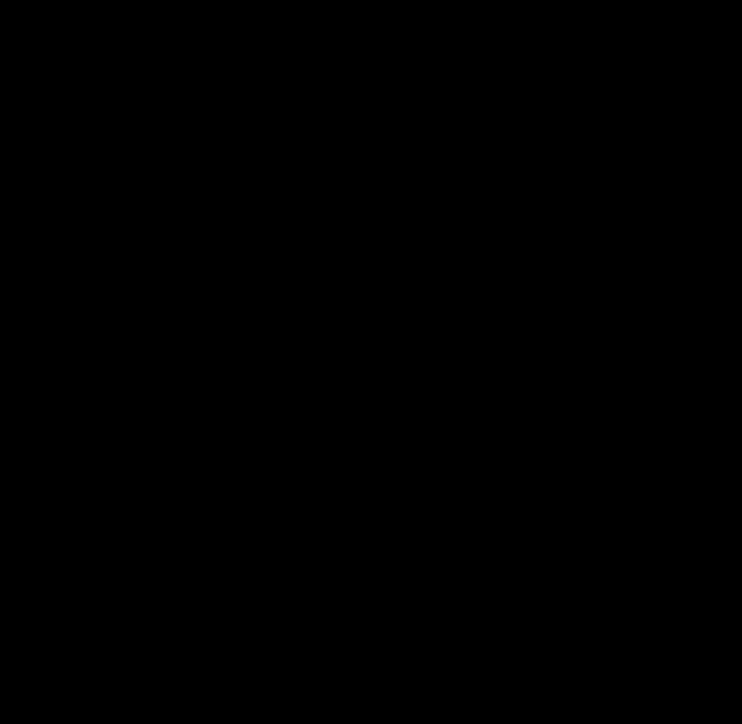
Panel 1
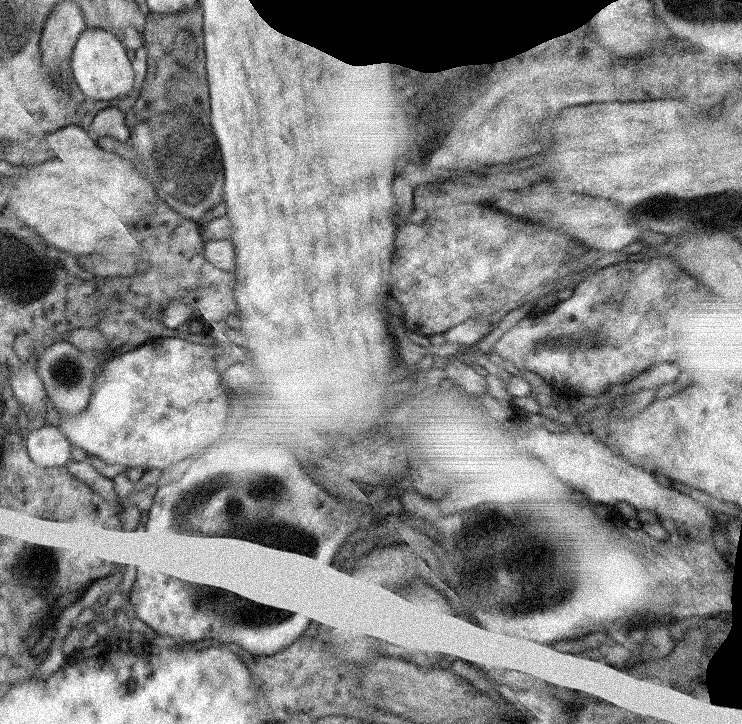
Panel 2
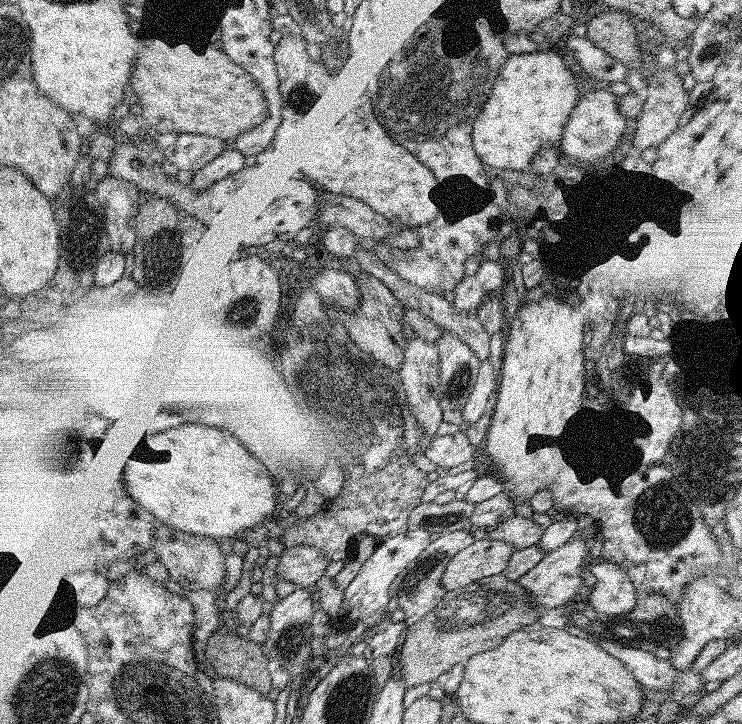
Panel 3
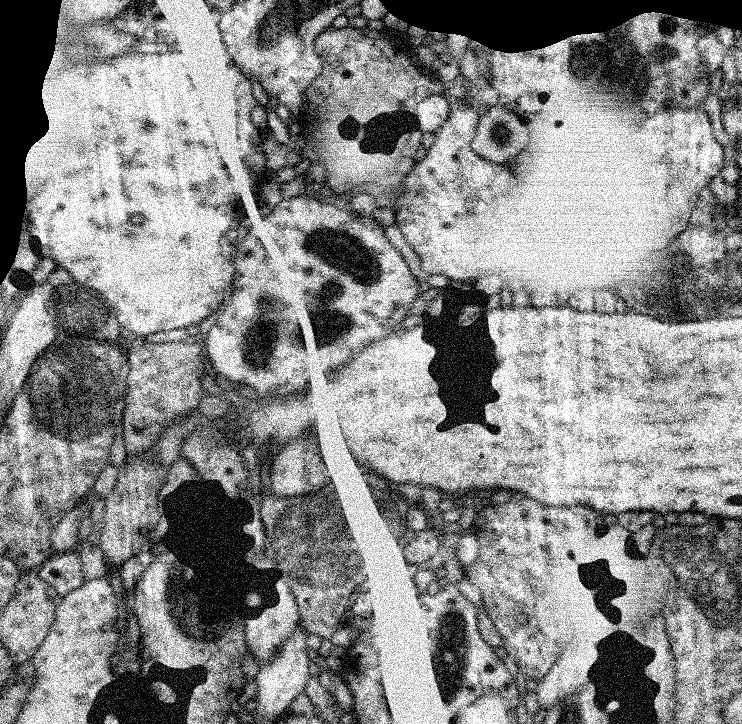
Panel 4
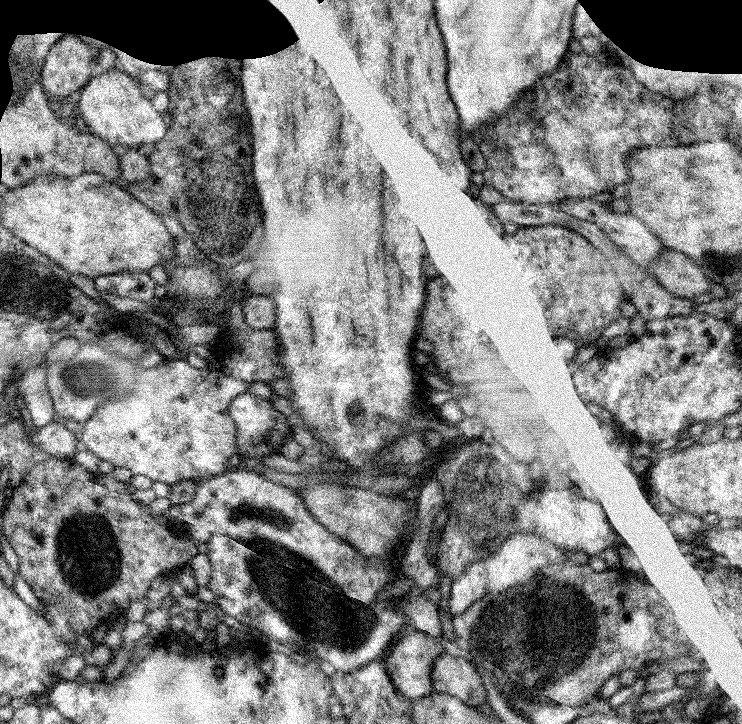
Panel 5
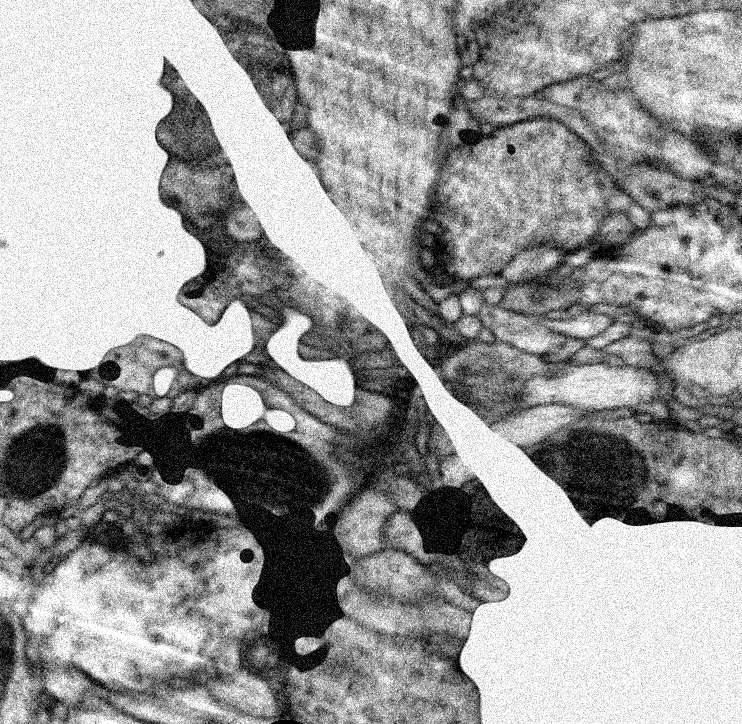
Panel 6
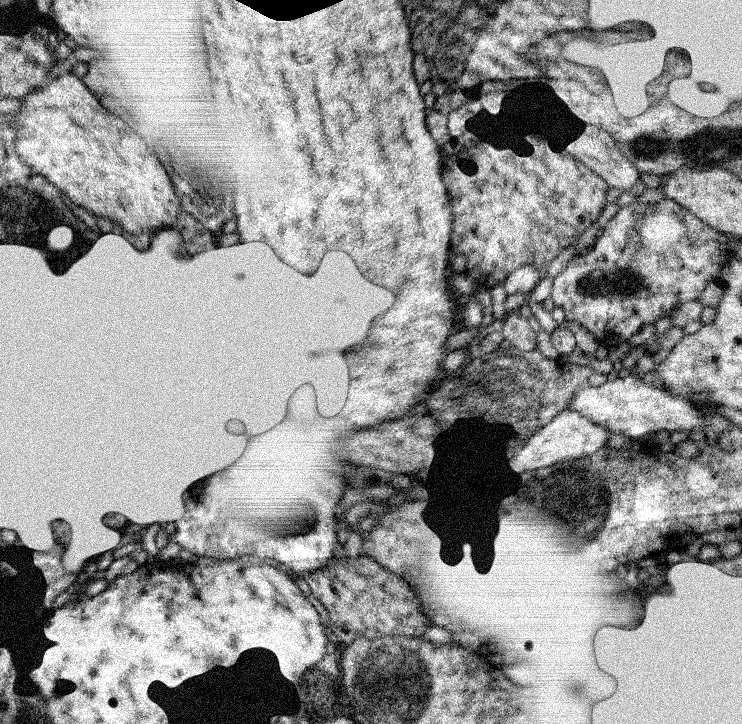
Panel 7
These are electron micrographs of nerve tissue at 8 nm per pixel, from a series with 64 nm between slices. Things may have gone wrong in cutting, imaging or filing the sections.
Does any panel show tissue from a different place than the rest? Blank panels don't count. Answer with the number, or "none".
3

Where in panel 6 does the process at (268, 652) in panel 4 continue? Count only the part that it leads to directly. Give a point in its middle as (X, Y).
(535, 424)

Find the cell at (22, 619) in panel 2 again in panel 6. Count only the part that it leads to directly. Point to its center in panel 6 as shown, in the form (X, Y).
(34, 450)

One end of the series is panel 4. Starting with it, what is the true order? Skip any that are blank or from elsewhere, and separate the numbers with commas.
4, 7, 2, 5, 6

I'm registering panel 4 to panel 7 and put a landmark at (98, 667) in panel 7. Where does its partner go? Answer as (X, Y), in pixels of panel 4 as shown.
(140, 118)

